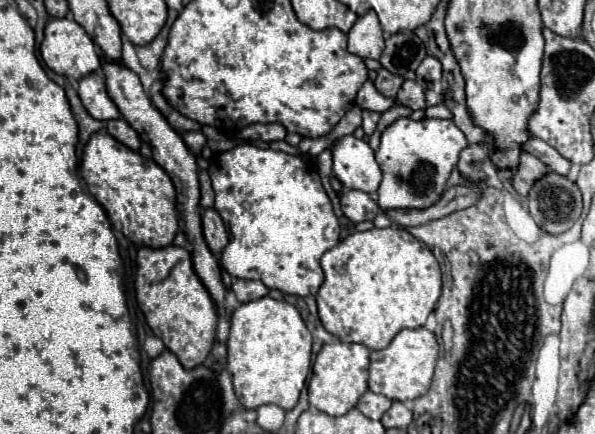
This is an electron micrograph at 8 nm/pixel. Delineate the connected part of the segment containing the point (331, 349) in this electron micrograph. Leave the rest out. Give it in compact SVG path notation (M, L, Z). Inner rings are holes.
M327 343L315 357L313 373L309 379L309 405L329 413L345 415L353 409L359 397L367 391L367 369L369 369L369 349L357 343Z

